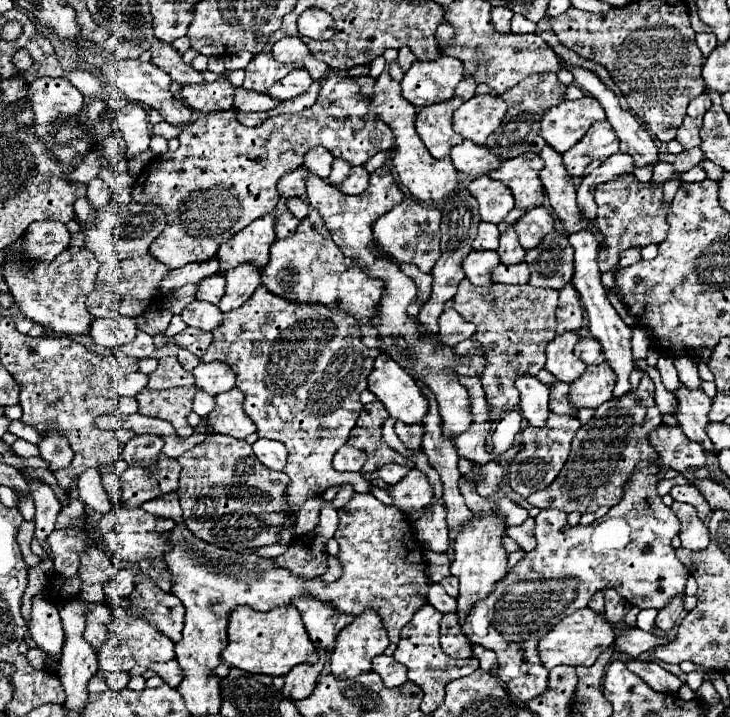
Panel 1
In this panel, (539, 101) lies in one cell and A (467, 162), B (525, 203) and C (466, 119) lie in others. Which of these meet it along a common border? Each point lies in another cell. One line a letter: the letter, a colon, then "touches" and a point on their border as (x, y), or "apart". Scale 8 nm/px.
A: touches (493, 153)
B: touches (520, 154)
C: touches (502, 118)

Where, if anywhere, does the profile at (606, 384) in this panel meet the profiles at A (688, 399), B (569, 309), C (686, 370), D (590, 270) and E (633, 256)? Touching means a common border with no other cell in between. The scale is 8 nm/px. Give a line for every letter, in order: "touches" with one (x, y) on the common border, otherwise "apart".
A: apart
B: apart
C: apart
D: touches (614, 375)
E: apart

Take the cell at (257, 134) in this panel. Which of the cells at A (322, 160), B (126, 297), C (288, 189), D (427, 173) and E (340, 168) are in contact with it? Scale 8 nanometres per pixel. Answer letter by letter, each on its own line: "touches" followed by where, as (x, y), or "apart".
A: touches (315, 147)
B: touches (155, 236)
C: touches (280, 178)
D: touches (380, 117)
E: touches (345, 160)

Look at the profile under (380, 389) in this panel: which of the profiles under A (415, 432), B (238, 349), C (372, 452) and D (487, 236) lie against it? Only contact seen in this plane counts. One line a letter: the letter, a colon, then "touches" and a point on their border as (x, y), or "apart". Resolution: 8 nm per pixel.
A: touches (409, 423)
B: touches (372, 370)
C: touches (384, 406)
D: apart

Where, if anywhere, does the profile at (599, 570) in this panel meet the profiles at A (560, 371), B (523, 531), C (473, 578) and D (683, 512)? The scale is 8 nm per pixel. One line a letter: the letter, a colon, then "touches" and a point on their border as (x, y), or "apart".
A: apart
B: touches (534, 537)
C: touches (483, 598)
D: touches (677, 518)

